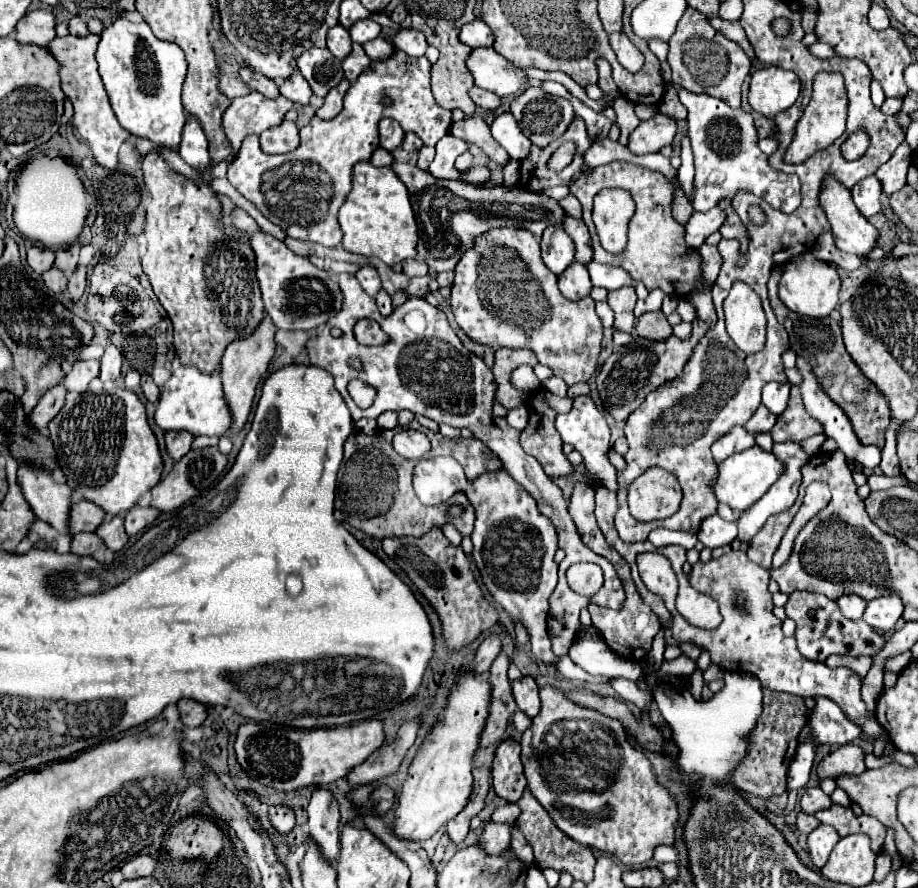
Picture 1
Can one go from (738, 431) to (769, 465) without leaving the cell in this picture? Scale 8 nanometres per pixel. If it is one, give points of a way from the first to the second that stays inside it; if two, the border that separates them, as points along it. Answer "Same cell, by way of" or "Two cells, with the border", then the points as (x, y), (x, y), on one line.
Two cells, with the border (718, 463), (724, 462), (727, 458), (733, 456), (733, 454), (741, 453), (743, 450), (748, 450), (751, 446), (754, 446), (756, 443)

